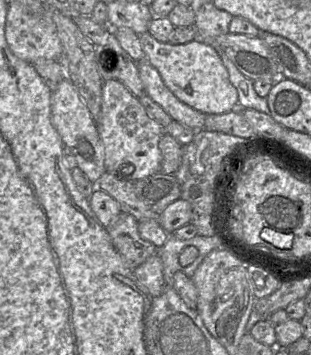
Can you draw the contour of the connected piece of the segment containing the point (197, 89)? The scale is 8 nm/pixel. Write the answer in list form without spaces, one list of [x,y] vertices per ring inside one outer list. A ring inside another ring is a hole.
[[[148,31],[138,34],[138,37],[146,59],[180,101],[204,114],[224,114],[238,108],[238,92],[230,82],[228,71],[213,47],[197,38],[179,45],[160,42]]]

